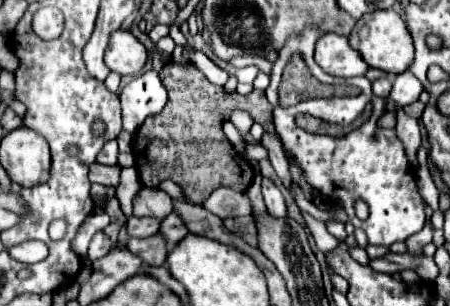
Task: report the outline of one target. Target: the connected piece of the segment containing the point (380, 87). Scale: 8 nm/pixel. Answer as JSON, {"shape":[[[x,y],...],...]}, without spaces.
{"shape":[[[381,78],[381,80],[375,80],[375,82],[373,82],[373,94],[375,94],[375,96],[387,98],[389,92],[391,92],[391,80]]]}

